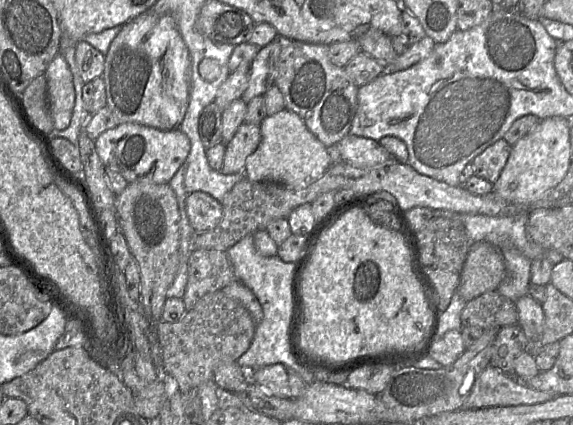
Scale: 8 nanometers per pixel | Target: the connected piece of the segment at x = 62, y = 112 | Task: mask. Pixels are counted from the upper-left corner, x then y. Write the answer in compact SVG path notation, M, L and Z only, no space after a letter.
M61 53L49 64L44 76L47 81L47 99L55 130L66 129L75 104L75 88L69 66Z

